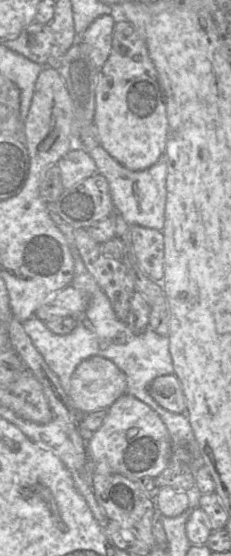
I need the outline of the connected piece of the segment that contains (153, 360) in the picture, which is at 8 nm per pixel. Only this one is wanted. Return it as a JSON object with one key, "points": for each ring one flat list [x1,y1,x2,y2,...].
{"points":[[55,202,47,203,49,214,66,239,66,243,74,259,73,280,70,285,88,295,88,306,84,315,76,318,76,327,66,335,53,333,45,322,32,316,22,322,23,328,32,343,40,352,49,368,58,377,60,384,69,396,70,381,76,367,85,359,92,356,101,356,110,359,125,374,127,381,126,393,133,395,152,408,165,424,174,447,185,447,191,461,188,465,195,477,200,467,204,466,198,443,195,439,190,422,185,413,172,413,162,408,148,393,149,384,157,377,174,374,174,366,169,350,168,336,161,336,151,329,140,334,133,333,127,323,120,320,112,305,99,287,94,277,87,270,76,246,74,227,66,223,55,211]]}

